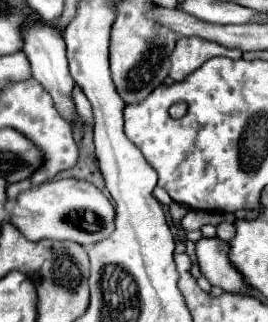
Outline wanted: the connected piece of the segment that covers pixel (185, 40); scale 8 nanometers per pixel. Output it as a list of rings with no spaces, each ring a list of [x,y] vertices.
[[[180,37],[176,41],[176,47],[170,55],[170,73],[168,77],[172,81],[184,81],[190,73],[194,73],[198,67],[202,67],[202,63],[206,63],[212,57],[230,57],[230,59],[240,59],[242,51],[238,49],[226,49],[218,43],[212,41],[202,41],[200,37]]]

